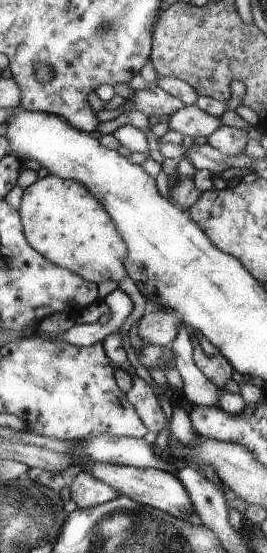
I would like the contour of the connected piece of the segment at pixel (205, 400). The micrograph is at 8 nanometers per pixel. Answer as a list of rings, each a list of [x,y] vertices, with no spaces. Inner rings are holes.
[[[183,321],[178,327],[176,338],[173,339],[170,349],[177,355],[174,366],[183,381],[181,394],[191,401],[192,405],[212,406],[218,405],[218,389],[210,379],[197,367],[194,360],[194,339],[187,330]]]

